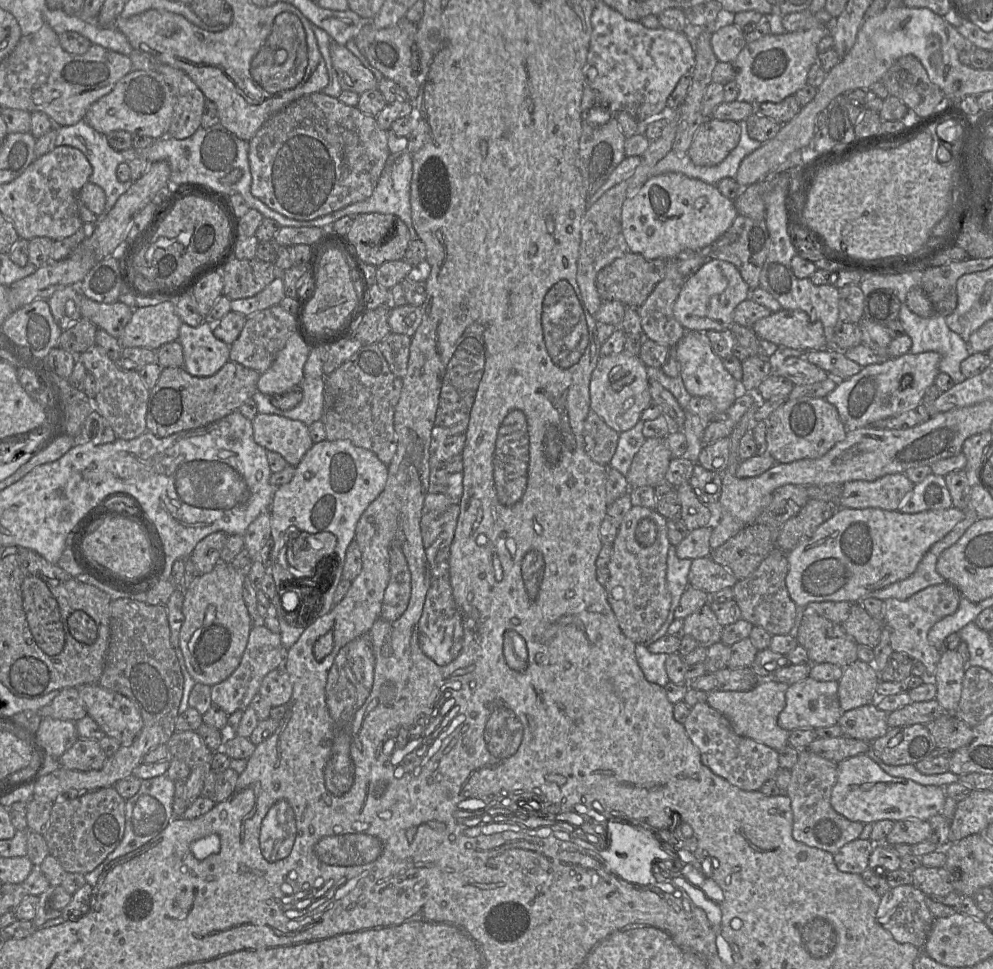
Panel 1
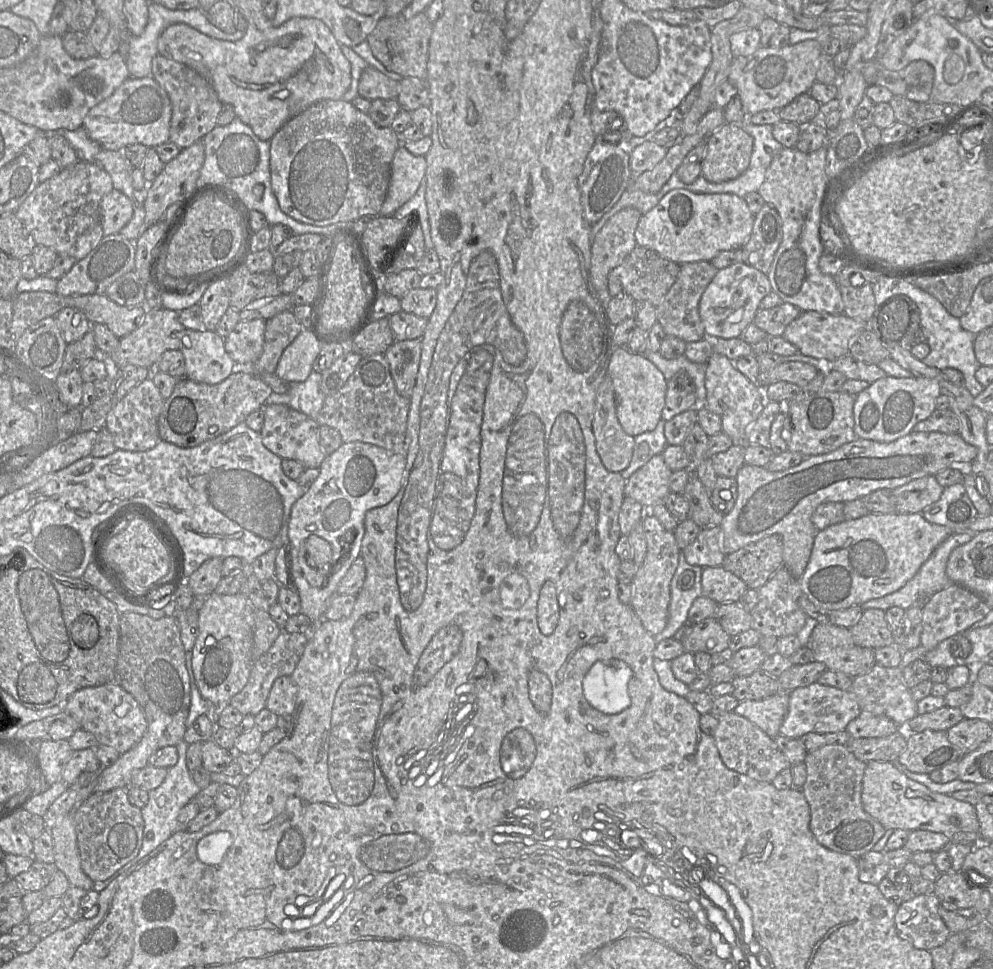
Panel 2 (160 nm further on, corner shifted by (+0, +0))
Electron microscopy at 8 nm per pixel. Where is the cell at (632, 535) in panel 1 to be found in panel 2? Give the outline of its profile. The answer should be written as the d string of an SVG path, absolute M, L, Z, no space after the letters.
M645 514L642 525L647 542L647 552L643 563L638 566L631 582L630 606L637 613L644 628L655 636L662 633L667 625L671 598L670 584L677 570L680 549L674 534L664 528L652 514Z

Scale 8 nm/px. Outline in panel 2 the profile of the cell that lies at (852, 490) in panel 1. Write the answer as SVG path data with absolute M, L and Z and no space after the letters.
M926 476L893 489L892 495L899 513L921 514L925 508L940 499L943 490L944 487L934 476Z

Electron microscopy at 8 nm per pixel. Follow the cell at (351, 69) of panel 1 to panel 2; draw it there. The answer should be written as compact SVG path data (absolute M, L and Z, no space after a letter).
M368 66L362 73L358 84L360 97L370 101L376 99L397 99L399 81L392 80L373 66Z

